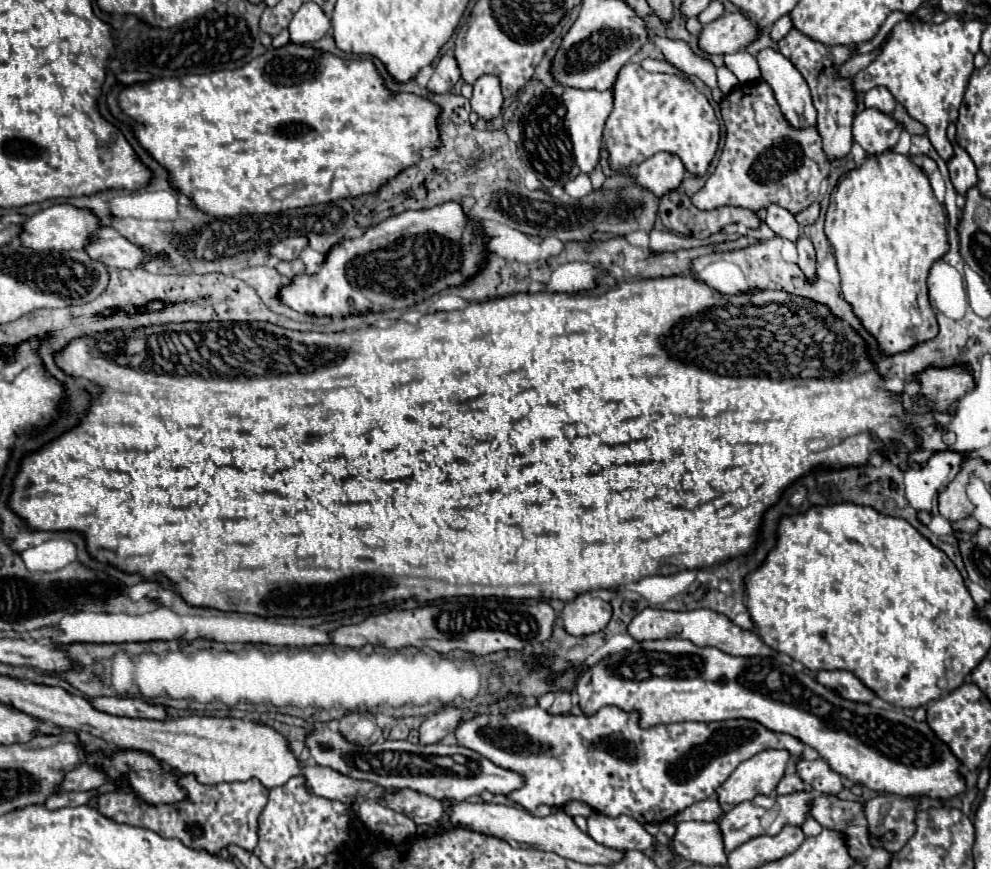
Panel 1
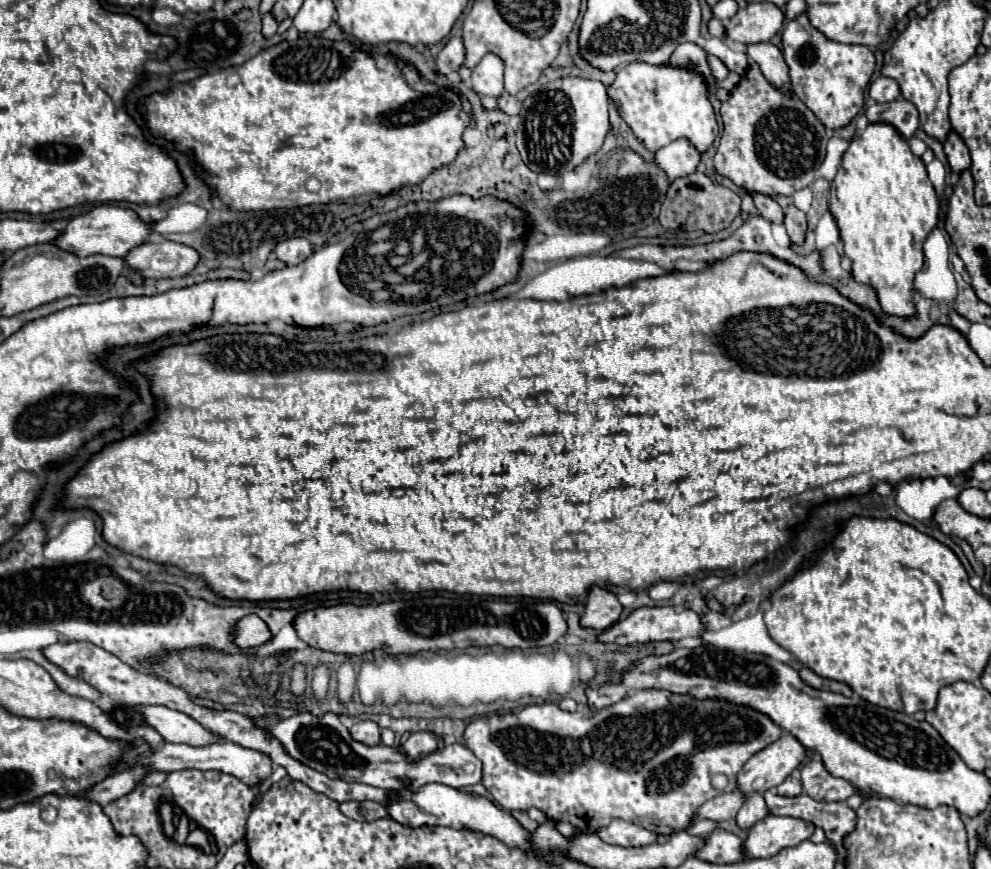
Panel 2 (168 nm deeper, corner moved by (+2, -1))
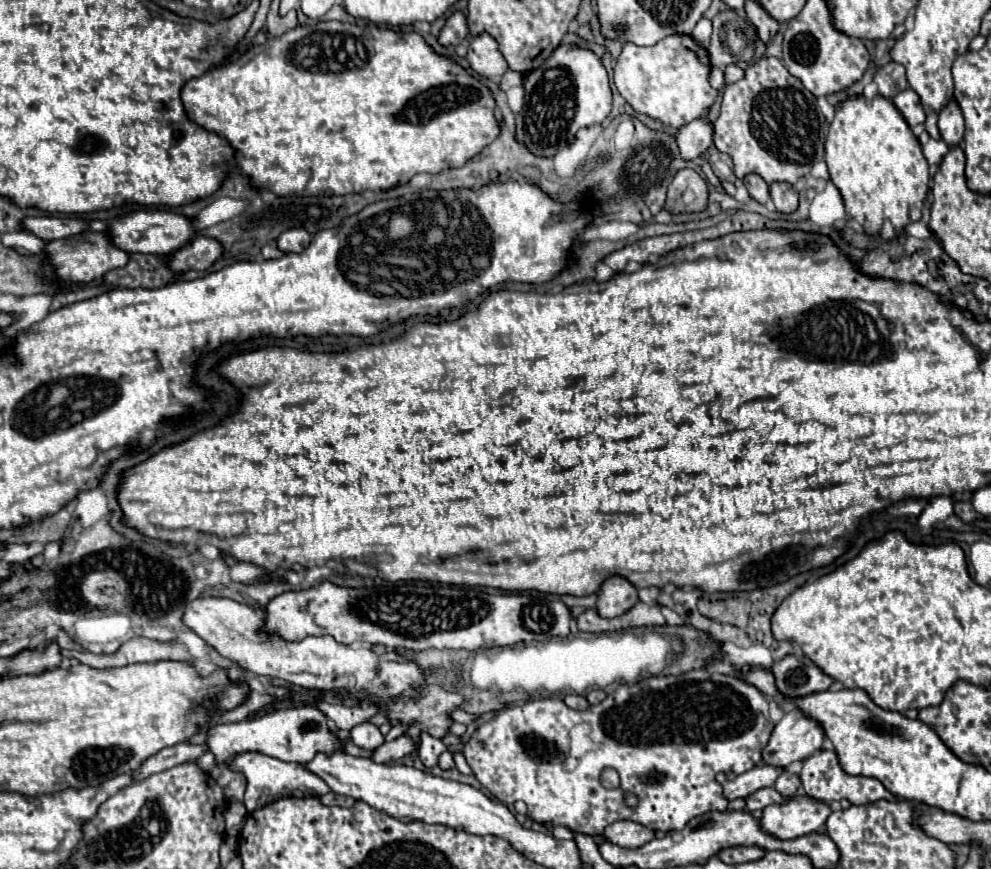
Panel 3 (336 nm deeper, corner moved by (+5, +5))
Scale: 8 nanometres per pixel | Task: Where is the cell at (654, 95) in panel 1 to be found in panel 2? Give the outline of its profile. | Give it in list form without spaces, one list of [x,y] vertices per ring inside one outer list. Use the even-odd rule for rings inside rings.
[[[630,63],[618,71],[608,89],[608,99],[618,107],[620,117],[648,151],[656,151],[676,139],[688,139],[696,151],[704,153],[718,135],[718,123],[708,101],[706,81],[690,69]]]

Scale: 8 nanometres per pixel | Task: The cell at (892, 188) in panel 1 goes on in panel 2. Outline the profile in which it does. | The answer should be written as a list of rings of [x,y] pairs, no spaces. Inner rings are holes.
[[[876,123],[868,125],[860,141],[850,141],[848,151],[840,171],[830,185],[830,213],[836,219],[840,239],[844,243],[844,257],[852,261],[852,277],[856,283],[870,285],[876,291],[878,303],[884,313],[894,317],[914,317],[916,315],[916,289],[914,275],[924,265],[924,239],[928,231],[938,225],[940,203],[936,191],[926,175],[920,157],[912,155],[908,143],[898,135],[892,125]]]

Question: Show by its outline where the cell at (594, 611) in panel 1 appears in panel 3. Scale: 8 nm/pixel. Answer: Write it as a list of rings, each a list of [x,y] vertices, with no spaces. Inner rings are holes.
[[[613,575],[605,579],[605,583],[601,585],[597,611],[601,617],[617,617],[617,615],[627,613],[637,601],[639,601],[637,587],[625,581],[625,577]]]

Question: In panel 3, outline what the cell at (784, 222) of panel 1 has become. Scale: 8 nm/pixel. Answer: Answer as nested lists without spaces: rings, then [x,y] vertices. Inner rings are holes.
[[[757,173],[745,175],[745,177],[743,177],[743,183],[745,183],[749,195],[751,195],[755,201],[759,201],[759,203],[767,203],[767,201],[769,201],[769,185],[767,185],[761,177],[757,177]]]

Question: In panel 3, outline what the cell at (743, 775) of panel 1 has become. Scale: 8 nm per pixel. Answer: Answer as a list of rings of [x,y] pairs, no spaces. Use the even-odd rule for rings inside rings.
[[[793,707],[775,725],[771,739],[763,749],[763,761],[769,765],[787,767],[793,761],[805,759],[819,751],[823,739],[823,727]]]

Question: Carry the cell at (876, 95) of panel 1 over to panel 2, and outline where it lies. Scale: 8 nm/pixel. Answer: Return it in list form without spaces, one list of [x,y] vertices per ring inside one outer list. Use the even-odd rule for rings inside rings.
[[[878,77],[870,89],[868,89],[870,97],[876,101],[876,103],[890,103],[894,99],[900,97],[900,89],[898,89],[898,83],[890,77]]]

